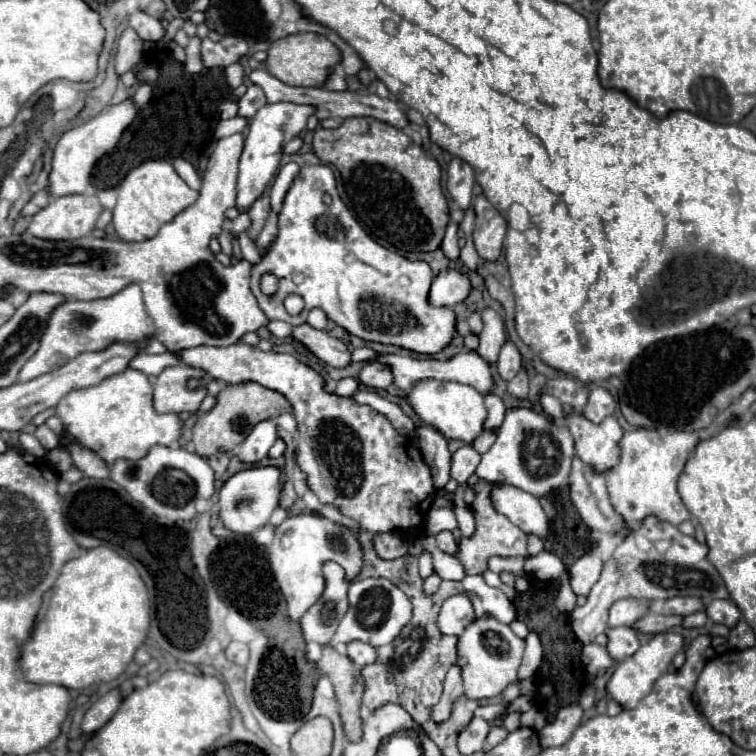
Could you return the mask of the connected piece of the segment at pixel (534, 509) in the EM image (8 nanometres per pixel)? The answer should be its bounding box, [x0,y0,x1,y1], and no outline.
[491,484,549,538]

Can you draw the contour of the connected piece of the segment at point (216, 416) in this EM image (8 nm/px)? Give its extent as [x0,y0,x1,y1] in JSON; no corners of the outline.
[191,382,291,458]

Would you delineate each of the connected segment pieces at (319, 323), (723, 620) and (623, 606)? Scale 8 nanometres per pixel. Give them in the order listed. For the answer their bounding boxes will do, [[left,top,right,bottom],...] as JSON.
[[307,308,327,330],[707,600,741,628],[607,598,647,628]]

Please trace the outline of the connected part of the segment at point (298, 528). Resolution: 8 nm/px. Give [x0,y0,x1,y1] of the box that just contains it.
[269,514,363,620]

